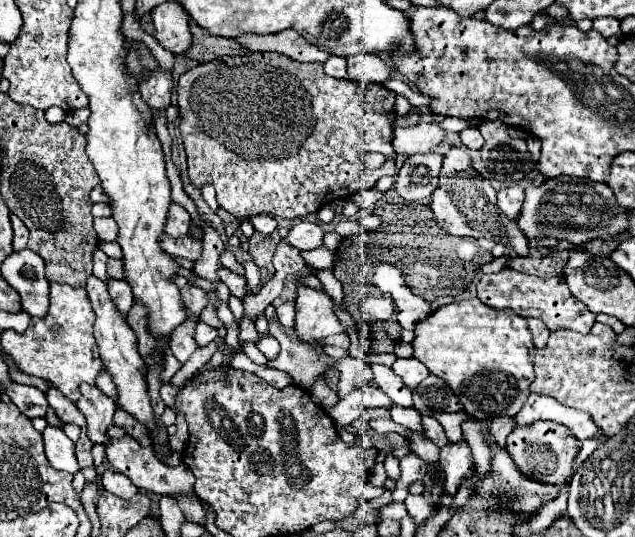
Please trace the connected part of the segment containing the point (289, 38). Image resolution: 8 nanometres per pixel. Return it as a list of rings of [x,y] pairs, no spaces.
[[[292,29],[282,31],[280,35],[240,35],[240,39],[236,41],[244,43],[246,47],[252,47],[252,51],[276,51],[296,61],[324,63],[330,57],[328,51],[322,51],[316,45],[308,43],[300,33]]]

